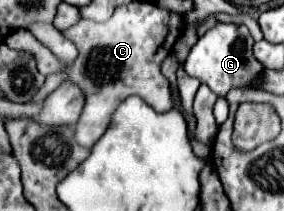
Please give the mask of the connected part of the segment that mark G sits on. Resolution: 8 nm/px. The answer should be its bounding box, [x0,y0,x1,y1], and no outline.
[187,22,263,96]

